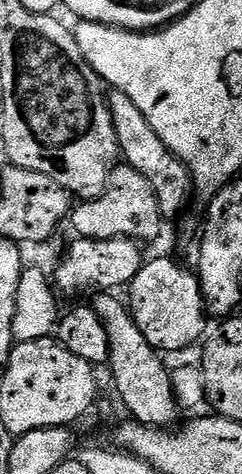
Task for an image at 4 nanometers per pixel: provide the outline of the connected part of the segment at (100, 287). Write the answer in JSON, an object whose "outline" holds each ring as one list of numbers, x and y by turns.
{"outline":[[76,238,73,246,64,254,60,267,54,274,54,286,61,295,72,294,75,290,92,290,91,292,112,292,115,286,127,287,134,280,146,261,141,243,135,238,110,238,106,240,90,240]]}

